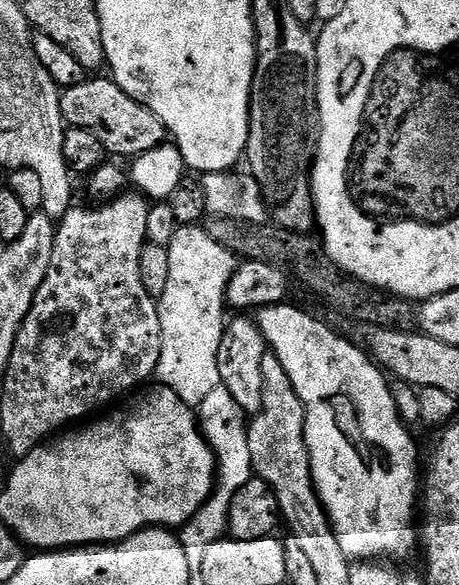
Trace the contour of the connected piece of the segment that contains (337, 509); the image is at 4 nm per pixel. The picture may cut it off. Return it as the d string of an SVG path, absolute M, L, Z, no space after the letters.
M292 302L260 309L259 323L268 351L276 356L283 370L287 370L291 386L305 408L305 441L313 485L345 556L353 562L407 557L419 542L415 524L412 527L413 515L419 512L417 444L409 433L412 431L397 413L386 373L374 363L364 347L356 348L351 341L344 340L323 321L296 308Z

